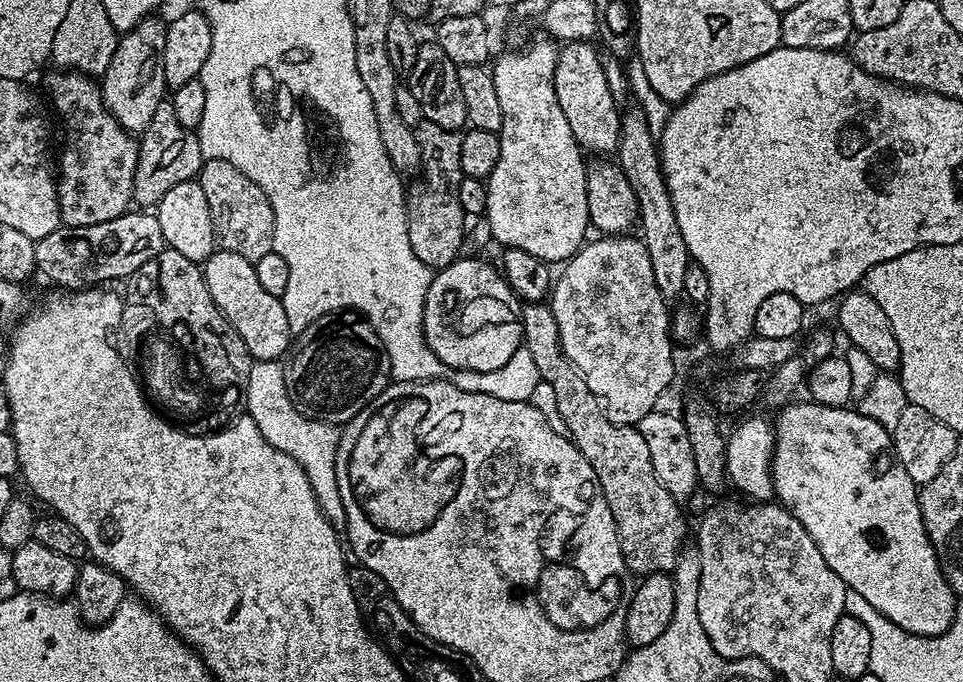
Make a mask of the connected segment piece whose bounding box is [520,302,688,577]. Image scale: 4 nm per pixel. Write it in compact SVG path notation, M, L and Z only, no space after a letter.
M525 303L520 310L520 319L524 321L522 346L534 357L541 381L549 383L554 390L557 402L555 415L564 419L563 431L578 446L586 462L594 466L594 474L602 486L610 514L614 514L626 566L641 577L652 576L655 572L671 573L672 567L680 560L688 528L680 513L681 505L655 476L645 439L636 426L610 422L580 371L566 358L558 338L558 322L547 303Z

